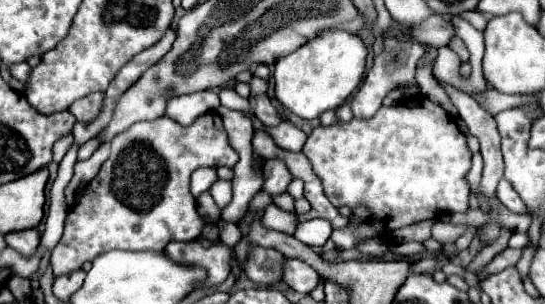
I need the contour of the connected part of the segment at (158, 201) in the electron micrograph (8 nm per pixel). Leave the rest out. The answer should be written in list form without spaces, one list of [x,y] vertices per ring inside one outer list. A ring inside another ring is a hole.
[[[204,113],[190,127],[182,127],[166,117],[156,121],[138,121],[112,139],[112,153],[104,161],[100,173],[82,191],[80,203],[70,209],[62,241],[52,251],[50,263],[54,277],[82,269],[84,263],[110,249],[142,251],[142,249],[164,249],[170,241],[192,241],[198,239],[204,221],[196,211],[196,199],[190,193],[190,175],[200,167],[234,167],[238,153],[230,147],[222,119],[216,113]]]

